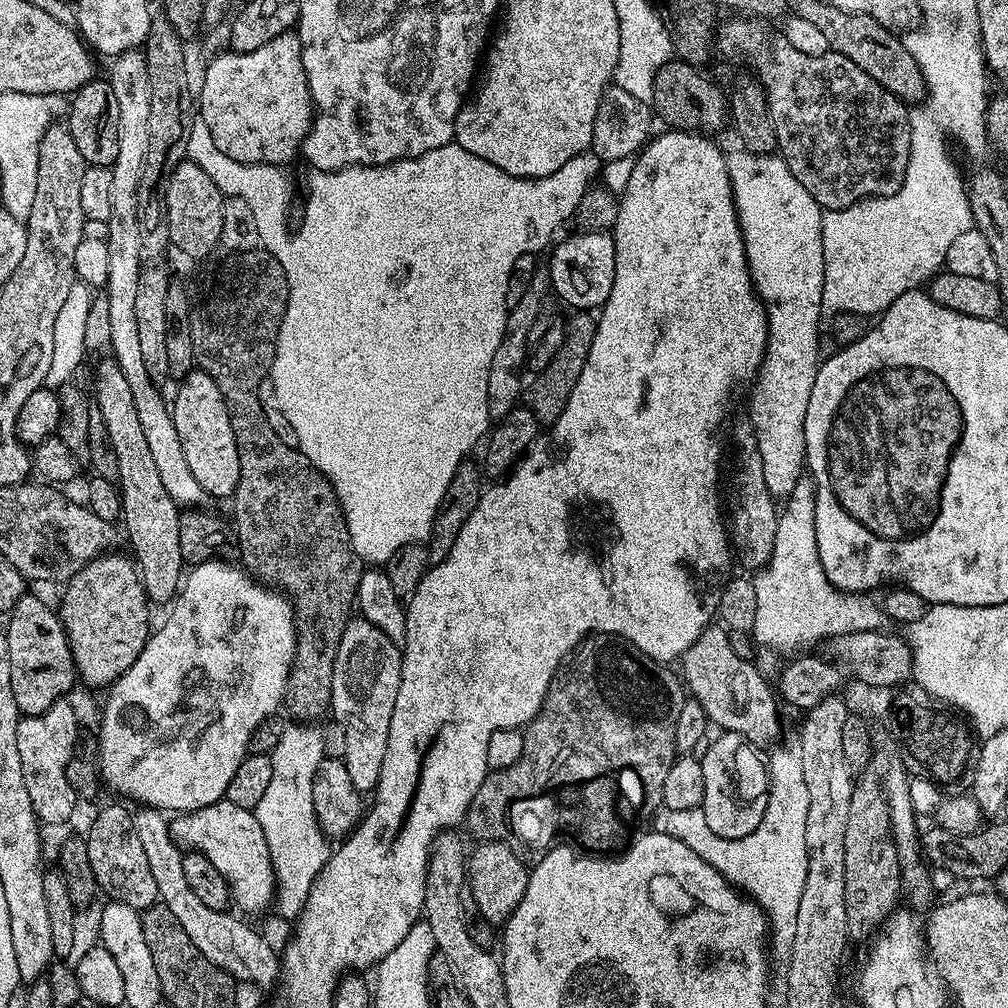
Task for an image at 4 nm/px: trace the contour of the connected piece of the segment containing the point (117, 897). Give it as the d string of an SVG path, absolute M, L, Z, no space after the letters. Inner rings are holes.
M120 804L106 805L93 818L92 825L86 831L86 839L96 887L103 895L104 892L108 895L109 901L143 910L160 900L158 882L154 882L152 867L146 858L146 850L142 848L142 838L138 838L131 811L127 812Z

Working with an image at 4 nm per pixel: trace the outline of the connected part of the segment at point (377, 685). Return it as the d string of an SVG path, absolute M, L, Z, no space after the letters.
M367 618L349 619L346 630L338 642L338 654L334 658L334 678L332 679L332 702L330 716L342 724L346 732L346 752L343 757L350 782L356 791L372 794L382 774L382 758L386 758L386 738L390 738L390 717L394 714L394 701L398 698L398 686L402 678L402 648L393 637L385 634Z

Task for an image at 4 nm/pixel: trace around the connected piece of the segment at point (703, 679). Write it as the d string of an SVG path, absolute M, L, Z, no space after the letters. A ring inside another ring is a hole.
M710 626L707 628L696 639L694 646L690 646L690 650L684 652L682 657L682 665L684 664L682 680L686 685L687 691L690 693L691 699L697 700L700 703L702 710L706 710L709 721L715 727L717 724L717 729L726 732L737 732L752 741L753 744L765 746L764 744L768 744L771 740L776 740L780 736L780 712L776 709L778 696L773 687L771 690L767 682L764 681L759 670L750 661L743 660L736 653L736 648L732 645L731 638L733 639L723 627Z

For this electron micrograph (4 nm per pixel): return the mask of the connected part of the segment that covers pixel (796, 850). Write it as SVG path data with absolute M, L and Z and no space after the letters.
M780 748L772 760L770 756L767 766L770 781L768 805L754 834L746 834L746 838L737 840L718 838L702 818L690 818L686 810L665 811L662 831L690 846L698 858L710 862L714 870L718 870L748 899L754 900L770 925L771 943L773 940L778 947L788 950L798 922L798 902L802 898L808 869L806 810L810 810L810 794L806 791L799 751Z

